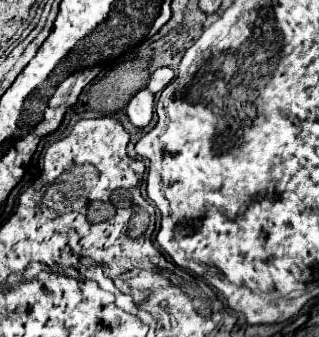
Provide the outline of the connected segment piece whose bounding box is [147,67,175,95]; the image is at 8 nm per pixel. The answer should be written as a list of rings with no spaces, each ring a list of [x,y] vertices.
[[[161,67],[161,69],[157,69],[157,71],[151,75],[151,81],[149,81],[147,89],[149,89],[149,91],[153,91],[153,95],[157,95],[157,93],[161,93],[161,91],[171,83],[171,79],[173,79],[173,77],[175,77],[175,75],[173,75],[173,71],[171,71],[171,69]]]

